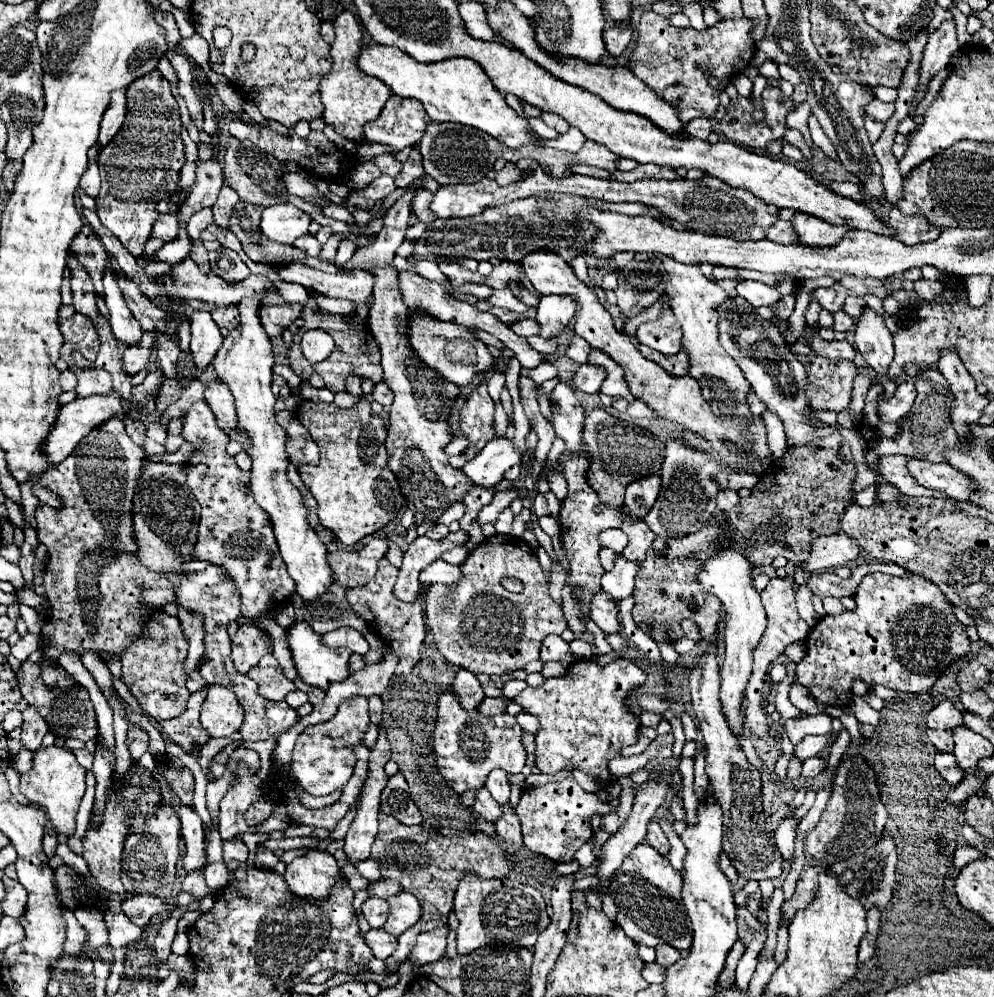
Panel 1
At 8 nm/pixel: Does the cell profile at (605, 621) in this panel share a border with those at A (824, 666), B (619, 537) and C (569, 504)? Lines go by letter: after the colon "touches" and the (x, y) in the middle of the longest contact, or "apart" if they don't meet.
A: apart
B: apart
C: touches (590, 602)

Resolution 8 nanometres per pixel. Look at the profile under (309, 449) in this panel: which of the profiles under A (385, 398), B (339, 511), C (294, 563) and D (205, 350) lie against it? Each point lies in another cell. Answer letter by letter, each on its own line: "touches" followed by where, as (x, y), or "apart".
A: apart
B: touches (312, 439)
C: touches (286, 435)
D: apart

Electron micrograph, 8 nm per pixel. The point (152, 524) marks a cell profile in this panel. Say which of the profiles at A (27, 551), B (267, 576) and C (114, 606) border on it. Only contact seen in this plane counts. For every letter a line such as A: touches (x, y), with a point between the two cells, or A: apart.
A: apart
B: touches (200, 511)
C: touches (134, 529)

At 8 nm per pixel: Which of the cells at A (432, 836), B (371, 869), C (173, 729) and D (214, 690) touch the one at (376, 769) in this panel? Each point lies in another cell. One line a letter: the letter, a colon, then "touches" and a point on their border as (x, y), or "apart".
A: touches (376, 833)
B: touches (362, 860)
C: apart
D: apart

